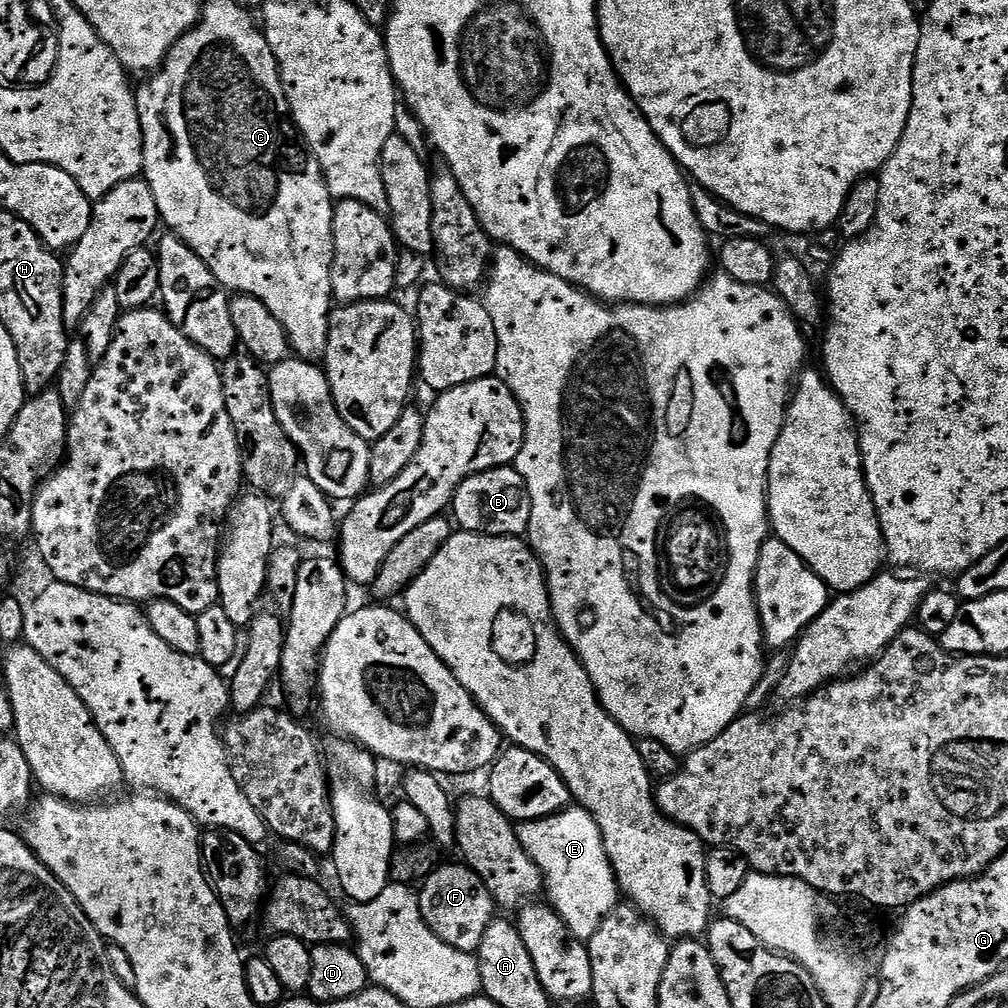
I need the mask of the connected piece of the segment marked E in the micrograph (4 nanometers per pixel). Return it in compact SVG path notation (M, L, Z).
M569 806L541 820L517 823L515 829L522 850L526 850L544 876L544 888L551 907L555 908L562 922L566 922L572 937L581 942L594 938L598 926L602 926L618 903L616 875L606 858L598 822L594 822L584 808Z

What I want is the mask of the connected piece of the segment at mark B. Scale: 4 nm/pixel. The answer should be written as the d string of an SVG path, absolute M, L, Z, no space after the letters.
M512 466L491 468L488 472L479 472L466 478L466 482L458 486L450 505L450 512L453 512L451 515L463 531L476 532L479 536L515 536L517 538L523 537L528 531L531 509L532 503L526 482L522 474Z

